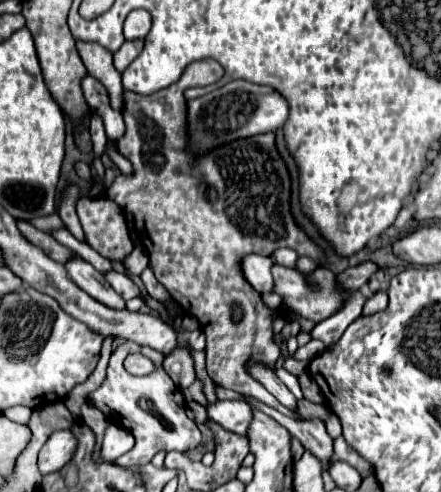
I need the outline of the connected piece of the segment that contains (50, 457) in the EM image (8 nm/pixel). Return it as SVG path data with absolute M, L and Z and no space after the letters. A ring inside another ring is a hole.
M54 431L38 453L38 469L42 475L58 471L74 453L74 435L70 431Z

